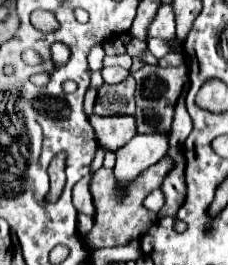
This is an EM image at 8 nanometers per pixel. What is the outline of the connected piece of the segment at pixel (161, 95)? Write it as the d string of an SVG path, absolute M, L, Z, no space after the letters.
M144 65L138 71L124 71L122 67L104 67L102 77L106 83L118 83L124 81L128 75L136 79L136 121L138 121L138 133L152 133L162 131L168 133L172 119L174 119L174 107L182 93L182 87L186 83L188 67L160 67L160 65Z

